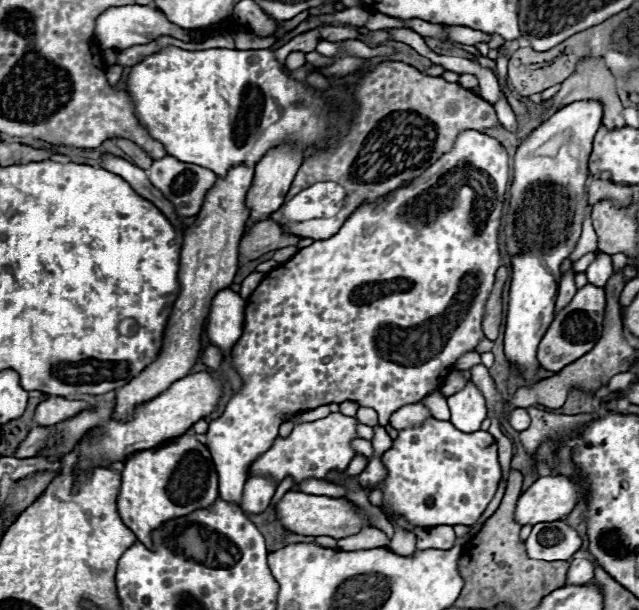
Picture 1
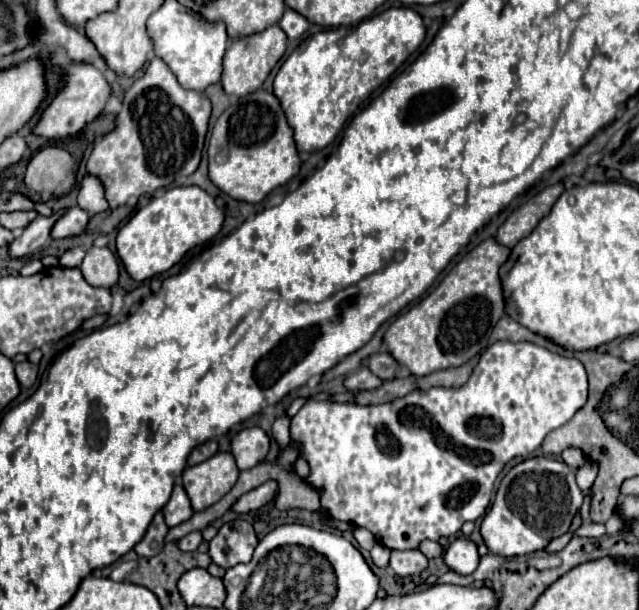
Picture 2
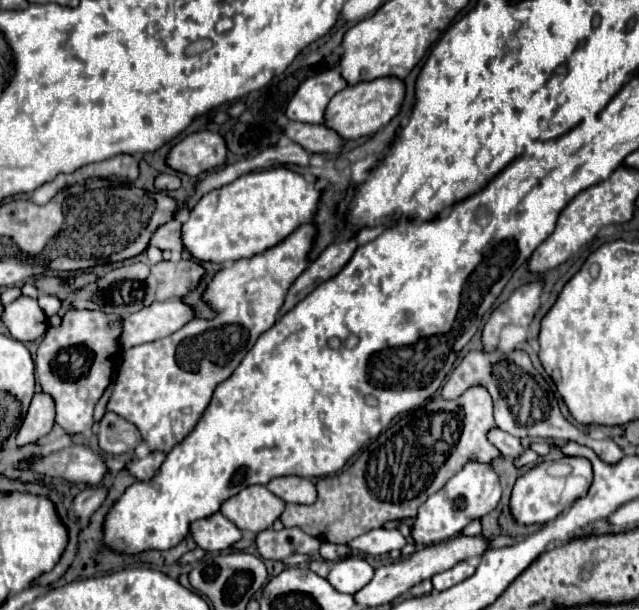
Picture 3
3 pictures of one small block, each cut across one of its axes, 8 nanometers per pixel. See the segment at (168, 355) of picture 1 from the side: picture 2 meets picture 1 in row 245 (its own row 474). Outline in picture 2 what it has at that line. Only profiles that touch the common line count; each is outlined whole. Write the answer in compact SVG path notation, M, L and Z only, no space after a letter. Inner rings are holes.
M218 452L202 464L188 466L182 474L184 488L196 512L216 504L236 484L240 470L230 452Z

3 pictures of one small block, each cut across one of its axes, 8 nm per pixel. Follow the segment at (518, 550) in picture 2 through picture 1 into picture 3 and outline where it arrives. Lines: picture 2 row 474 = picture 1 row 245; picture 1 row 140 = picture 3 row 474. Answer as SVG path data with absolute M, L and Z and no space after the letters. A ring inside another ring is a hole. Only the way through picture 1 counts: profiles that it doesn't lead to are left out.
M564 456L556 462L540 462L526 474L522 474L512 490L510 514L516 524L546 524L554 520L562 510L572 506L574 500L586 496L592 484L592 464L586 458Z

